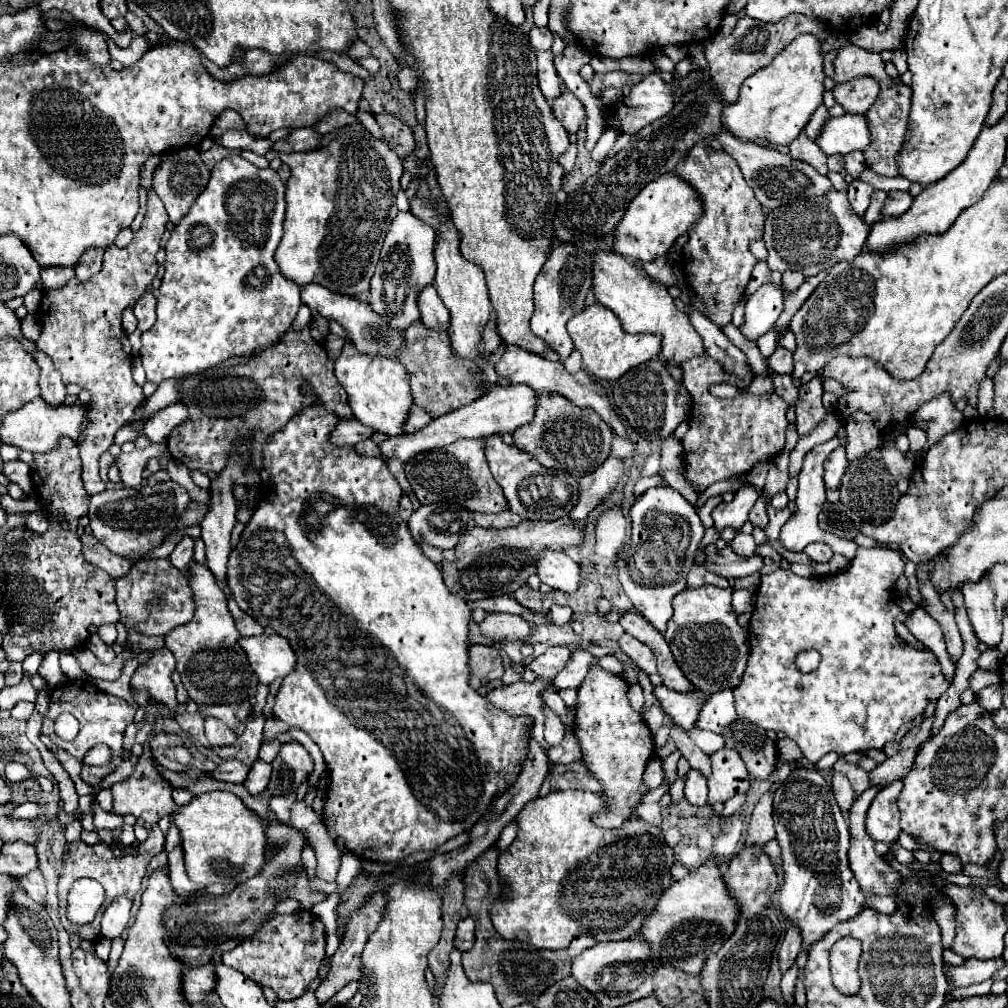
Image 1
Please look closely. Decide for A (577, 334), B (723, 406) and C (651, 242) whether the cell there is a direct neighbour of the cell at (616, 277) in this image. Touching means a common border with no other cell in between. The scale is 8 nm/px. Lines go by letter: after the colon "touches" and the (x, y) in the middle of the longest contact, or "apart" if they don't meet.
A: touches (629, 331)
B: touches (690, 357)
C: touches (626, 257)

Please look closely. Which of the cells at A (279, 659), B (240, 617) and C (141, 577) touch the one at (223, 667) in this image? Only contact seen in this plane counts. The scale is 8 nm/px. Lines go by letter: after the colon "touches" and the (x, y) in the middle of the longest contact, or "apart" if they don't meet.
A: touches (248, 660)
B: touches (232, 616)
C: touches (192, 601)

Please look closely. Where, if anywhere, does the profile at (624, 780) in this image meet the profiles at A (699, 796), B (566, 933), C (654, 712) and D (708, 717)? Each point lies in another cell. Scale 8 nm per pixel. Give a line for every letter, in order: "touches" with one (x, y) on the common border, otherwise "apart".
A: apart
B: touches (604, 810)
C: touches (646, 723)
D: apart

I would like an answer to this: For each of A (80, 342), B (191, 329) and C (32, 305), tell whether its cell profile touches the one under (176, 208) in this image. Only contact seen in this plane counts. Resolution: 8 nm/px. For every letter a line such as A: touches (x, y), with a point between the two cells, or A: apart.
A: touches (162, 202)
B: touches (196, 198)
C: apart

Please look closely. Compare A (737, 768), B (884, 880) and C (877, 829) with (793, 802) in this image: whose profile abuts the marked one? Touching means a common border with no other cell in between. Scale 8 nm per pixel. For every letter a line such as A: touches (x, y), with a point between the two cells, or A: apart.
A: apart
B: touches (848, 859)
C: apart

